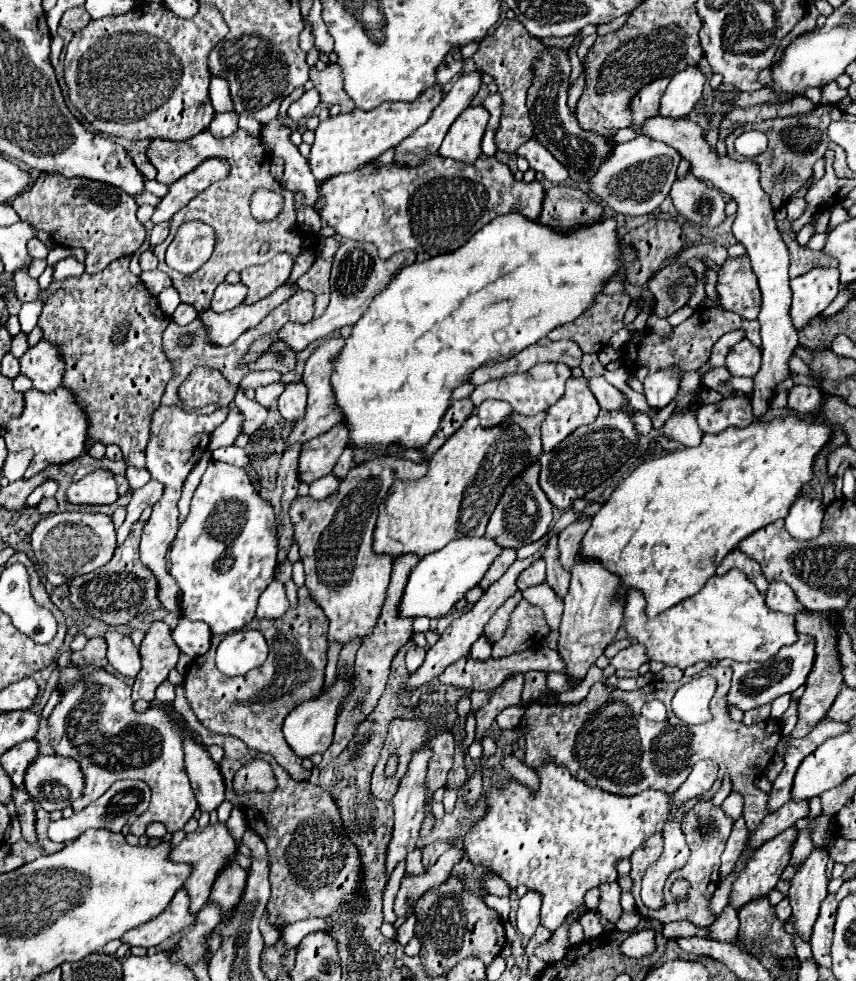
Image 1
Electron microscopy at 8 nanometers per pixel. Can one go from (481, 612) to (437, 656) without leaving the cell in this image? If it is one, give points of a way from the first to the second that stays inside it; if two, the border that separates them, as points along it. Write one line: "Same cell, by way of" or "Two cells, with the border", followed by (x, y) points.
Same cell, by way of (458, 636)

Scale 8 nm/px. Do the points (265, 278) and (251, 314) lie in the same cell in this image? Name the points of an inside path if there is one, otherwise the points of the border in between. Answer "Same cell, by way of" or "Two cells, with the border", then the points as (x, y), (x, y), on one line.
Two cells, with the border (245, 302), (252, 304), (260, 299), (264, 299), (272, 291), (286, 283)

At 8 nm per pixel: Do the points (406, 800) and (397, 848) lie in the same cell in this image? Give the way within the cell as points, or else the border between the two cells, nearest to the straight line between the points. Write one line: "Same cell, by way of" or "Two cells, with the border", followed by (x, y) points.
Same cell, by way of (401, 824)

